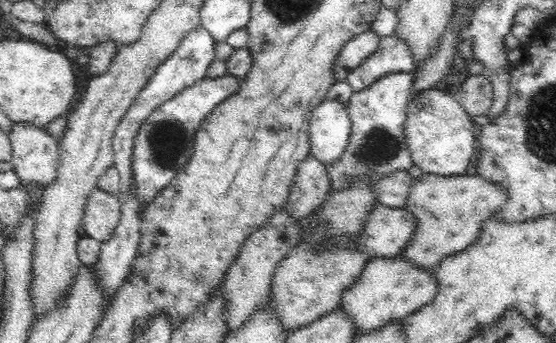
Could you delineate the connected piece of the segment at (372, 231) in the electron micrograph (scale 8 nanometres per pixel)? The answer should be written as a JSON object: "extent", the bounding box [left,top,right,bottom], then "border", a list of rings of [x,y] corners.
{"extent":[358,204,416,258],"border":[[[376,204],[365,219],[358,246],[365,249],[372,258],[398,256],[411,241],[416,226],[412,212]]]}

